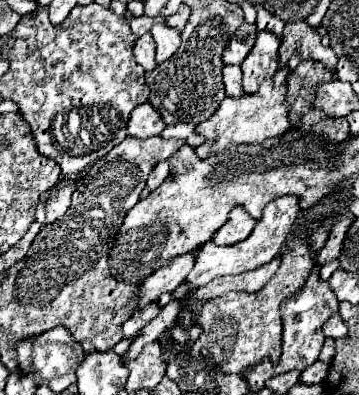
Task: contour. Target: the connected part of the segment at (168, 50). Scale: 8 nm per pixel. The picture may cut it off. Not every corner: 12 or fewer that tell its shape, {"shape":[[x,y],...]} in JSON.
{"shape":[[165,22],[153,24],[157,62],[169,60],[181,44],[179,32]]}

